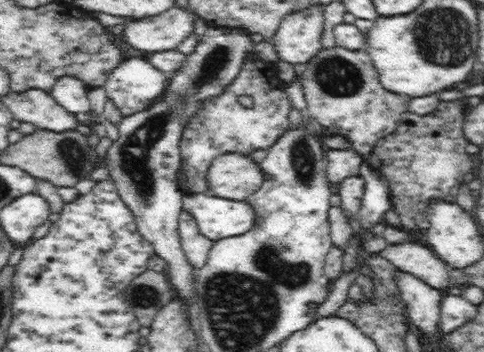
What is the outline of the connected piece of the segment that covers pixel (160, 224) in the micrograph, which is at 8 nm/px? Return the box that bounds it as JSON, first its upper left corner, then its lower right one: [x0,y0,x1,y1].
[98,26,254,298]

